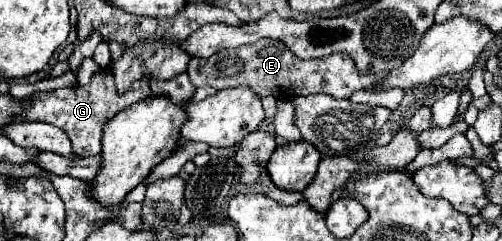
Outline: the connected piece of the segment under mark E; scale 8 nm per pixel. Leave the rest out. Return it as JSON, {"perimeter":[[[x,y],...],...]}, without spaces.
{"perimeter":[[[262,39],[250,45],[242,45],[236,49],[222,49],[210,59],[192,57],[186,69],[194,87],[210,85],[214,89],[228,89],[236,85],[246,85],[254,89],[260,97],[274,95],[274,97],[298,97],[298,95],[314,95],[326,93],[336,99],[350,97],[358,89],[370,89],[378,83],[376,75],[358,73],[354,61],[346,53],[332,53],[330,57],[320,59],[298,59],[282,41],[278,39]]]}

